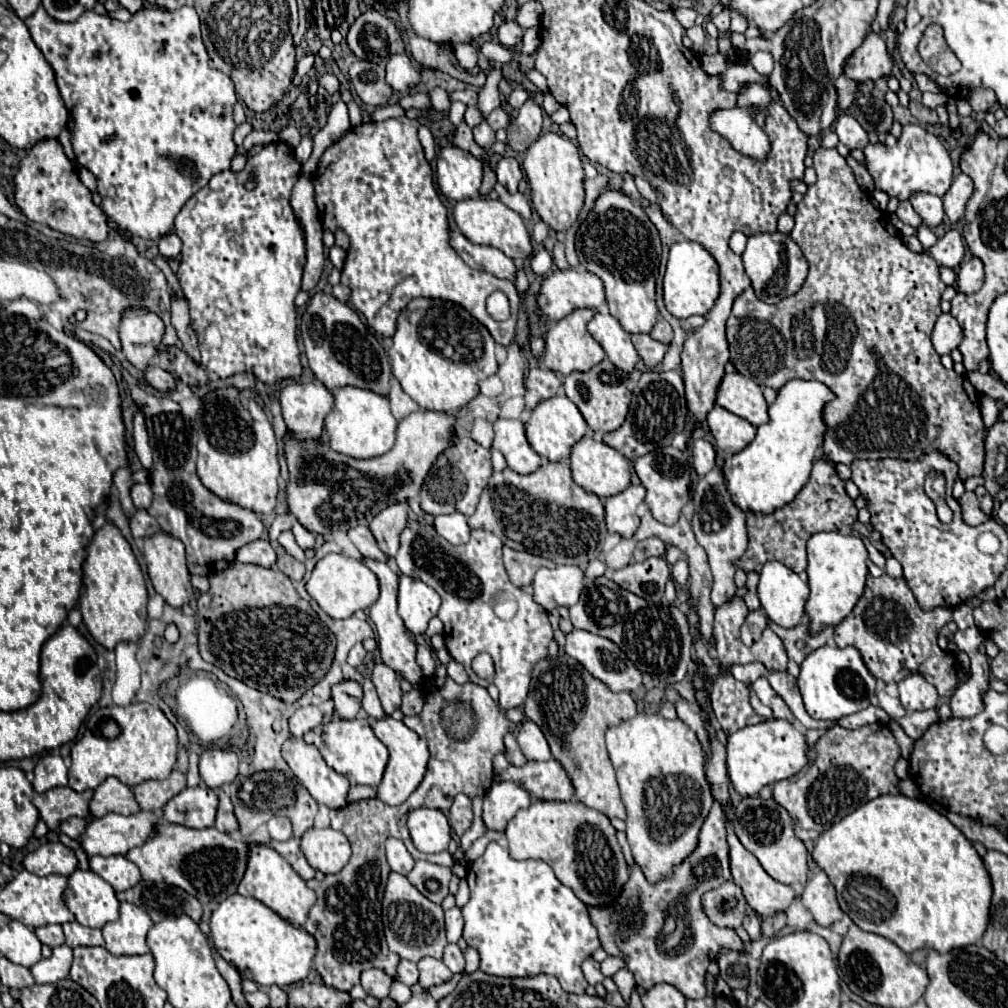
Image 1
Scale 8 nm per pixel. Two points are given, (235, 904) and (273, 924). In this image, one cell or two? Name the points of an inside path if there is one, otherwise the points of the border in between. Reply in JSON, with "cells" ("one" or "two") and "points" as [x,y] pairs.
{"cells":"one","points":[[256,907]]}

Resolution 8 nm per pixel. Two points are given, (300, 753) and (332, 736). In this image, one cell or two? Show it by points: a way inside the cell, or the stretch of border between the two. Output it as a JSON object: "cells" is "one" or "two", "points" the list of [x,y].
{"cells":"two","points":[[319,748],[324,761],[334,771],[347,777],[347,782],[350,782],[351,786]]}

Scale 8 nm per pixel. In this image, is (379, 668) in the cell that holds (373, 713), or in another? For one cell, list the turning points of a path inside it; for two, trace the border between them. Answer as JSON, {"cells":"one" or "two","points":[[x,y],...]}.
{"cells":"two","points":[[369,676],[372,680],[372,683],[376,686],[378,697],[380,698],[383,710],[387,713],[387,716]]}

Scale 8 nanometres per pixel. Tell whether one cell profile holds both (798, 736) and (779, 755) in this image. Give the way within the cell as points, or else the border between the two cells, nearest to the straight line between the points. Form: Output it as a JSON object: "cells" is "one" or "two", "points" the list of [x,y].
{"cells":"one","points":[[785,758]]}

